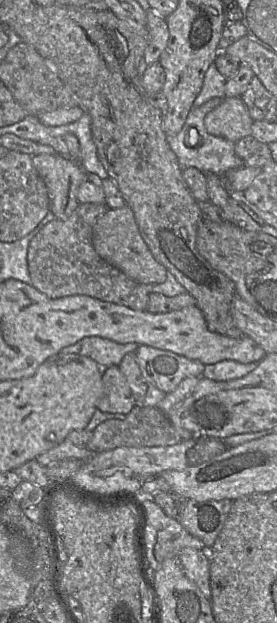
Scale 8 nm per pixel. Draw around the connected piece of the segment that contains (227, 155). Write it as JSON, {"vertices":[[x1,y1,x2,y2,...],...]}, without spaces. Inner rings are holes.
{"vertices":[[214,97,199,107,192,107,181,130,176,135,167,136,167,143,176,155,178,164,182,170,194,167,205,174,213,173,224,178,225,173,228,170,235,169,243,165,243,161,235,154,235,143,209,134,204,126,204,118,206,114,217,107,222,100,223,98],[190,127,196,128,198,132,198,143,194,147,186,146,184,143,185,135]]}

